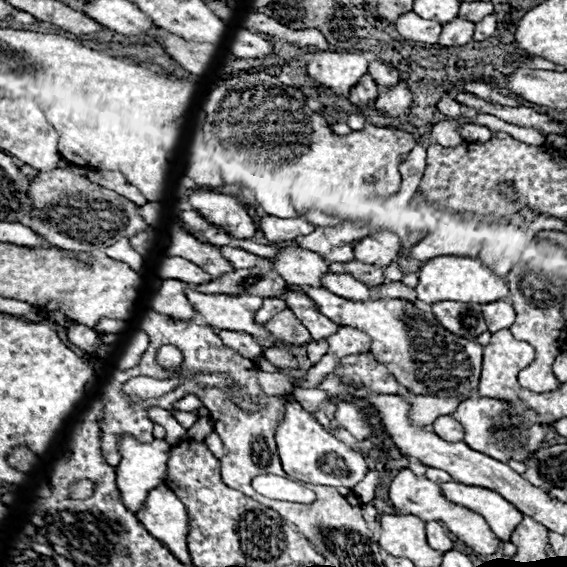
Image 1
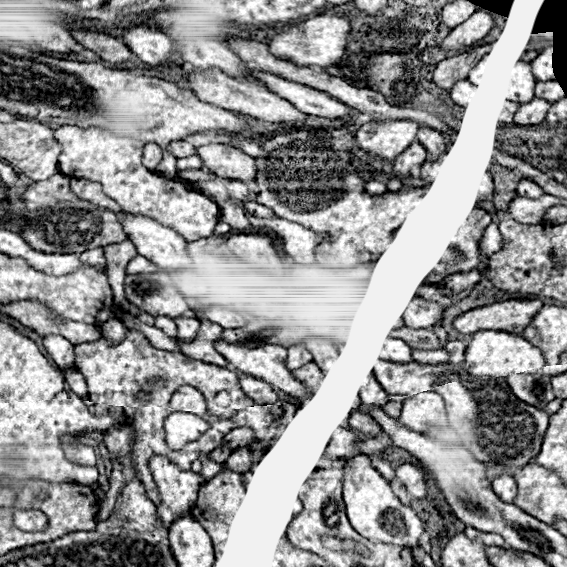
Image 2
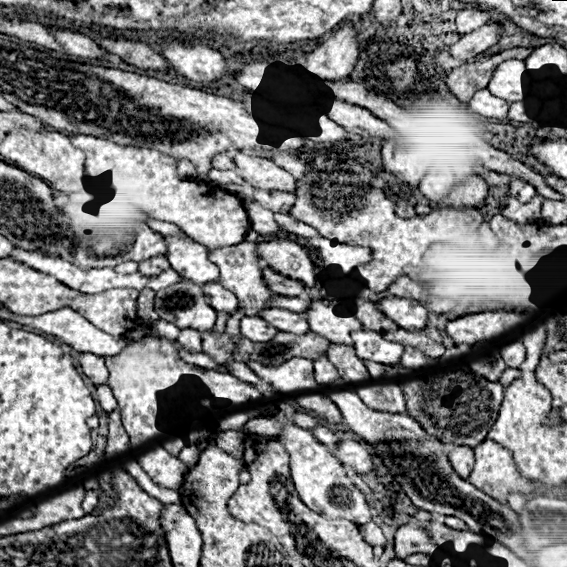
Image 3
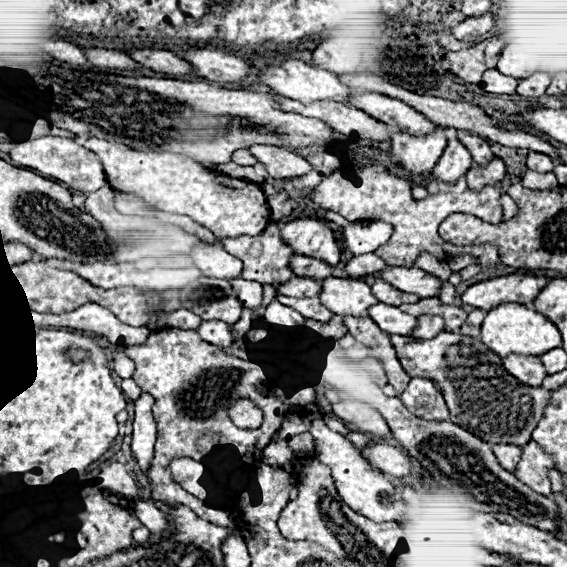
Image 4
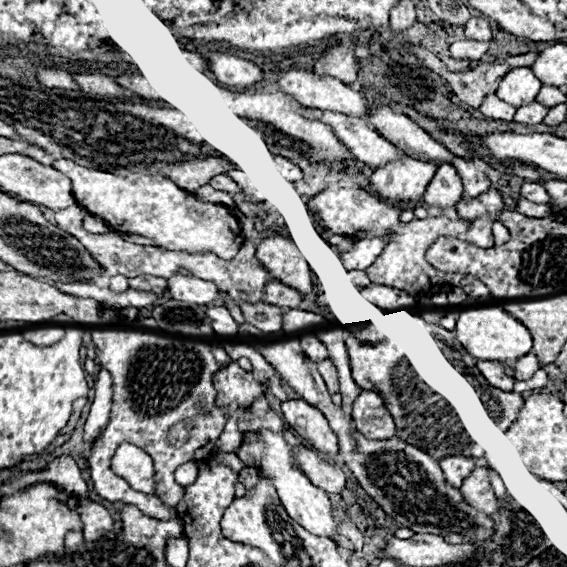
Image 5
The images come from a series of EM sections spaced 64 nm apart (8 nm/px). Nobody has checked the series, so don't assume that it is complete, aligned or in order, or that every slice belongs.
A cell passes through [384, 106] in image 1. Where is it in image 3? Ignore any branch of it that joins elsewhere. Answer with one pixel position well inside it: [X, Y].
[466, 195]

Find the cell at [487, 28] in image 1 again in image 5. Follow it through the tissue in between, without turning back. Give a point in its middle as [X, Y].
[556, 116]

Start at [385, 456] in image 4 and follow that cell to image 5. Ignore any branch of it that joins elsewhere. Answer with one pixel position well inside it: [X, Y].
[323, 473]

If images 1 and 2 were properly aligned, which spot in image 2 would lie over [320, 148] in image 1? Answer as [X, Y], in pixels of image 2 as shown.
[357, 201]

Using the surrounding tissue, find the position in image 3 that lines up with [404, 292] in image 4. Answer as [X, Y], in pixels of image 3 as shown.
[383, 318]

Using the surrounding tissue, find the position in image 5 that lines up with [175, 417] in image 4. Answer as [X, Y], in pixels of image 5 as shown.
[132, 402]

